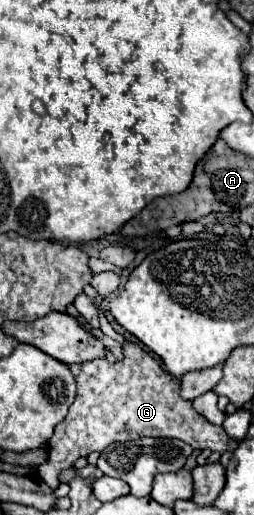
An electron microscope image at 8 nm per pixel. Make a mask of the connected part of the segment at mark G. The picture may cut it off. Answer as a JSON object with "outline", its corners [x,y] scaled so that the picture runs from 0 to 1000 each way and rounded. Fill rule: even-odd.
{"outline":[[[492,668],[484,687],[492,695],[453,707],[429,707],[421,699],[358,699],[272,711],[303,738],[303,773],[280,784],[272,804],[224,823],[217,843],[193,854],[185,901],[161,901],[146,909],[154,924],[201,948],[232,944],[232,917],[280,909],[303,889],[358,878],[398,878],[445,858],[610,847],[705,850],[736,858],[760,874],[894,874],[902,847],[886,843],[886,835],[807,816],[760,796],[744,777],[713,773],[713,738],[689,738],[665,722],[650,722],[626,703],[539,668]]]}

